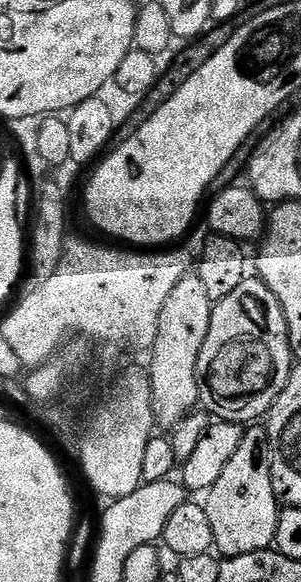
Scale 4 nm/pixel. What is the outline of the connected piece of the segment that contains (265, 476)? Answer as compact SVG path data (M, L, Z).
M252 425L245 430L238 453L226 461L222 477L214 481L205 499L208 500L203 500L202 506L206 517L210 519L212 542L221 556L233 559L259 551L267 552L275 544L282 507L272 484L268 432L263 426Z

